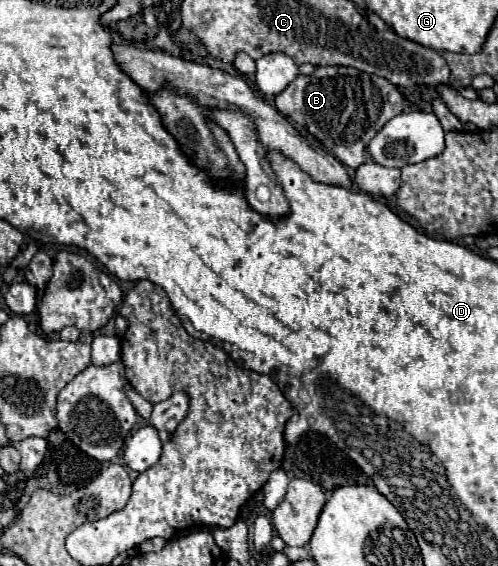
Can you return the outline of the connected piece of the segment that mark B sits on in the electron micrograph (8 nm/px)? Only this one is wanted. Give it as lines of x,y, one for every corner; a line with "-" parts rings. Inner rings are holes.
323,66
315,68
311,76
297,76
287,86
287,90
275,98
275,104
283,116
289,116
297,124
303,124
307,132
325,146
327,152
331,152
349,168
359,168
363,162
367,162
369,142
391,118
403,112
403,96
391,82
349,66
-
377,94
379,112
375,112
375,116
369,116
367,106
375,104
373,98
377,98

